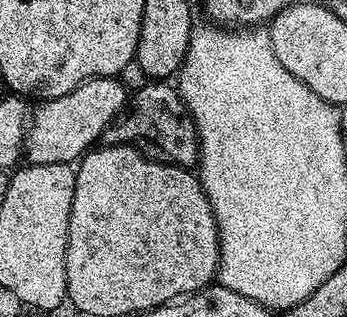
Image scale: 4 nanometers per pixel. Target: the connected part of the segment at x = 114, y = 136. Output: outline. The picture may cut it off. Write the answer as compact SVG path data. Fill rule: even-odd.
M152 79L133 92L130 97L130 108L119 119L108 126L103 134L104 145L126 145L136 143L141 137L149 141L156 149L161 149L163 156L173 165L184 169L195 170L200 159L200 140L194 127L194 119L180 98L180 90L175 84L164 79Z

